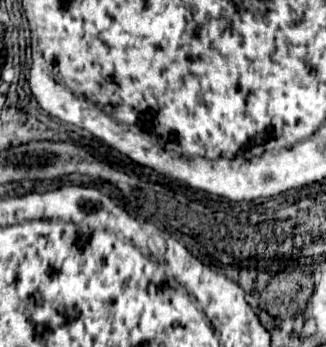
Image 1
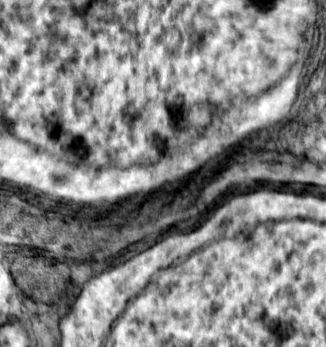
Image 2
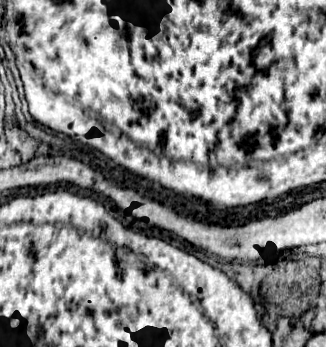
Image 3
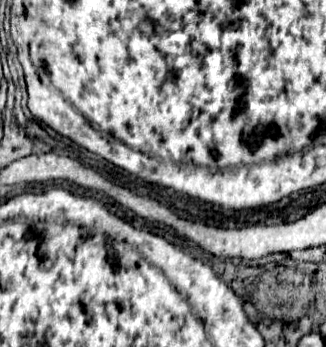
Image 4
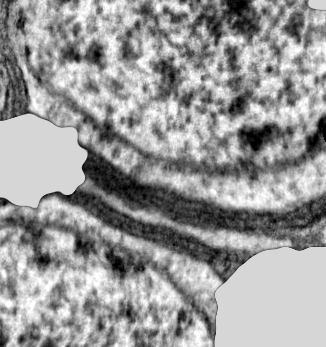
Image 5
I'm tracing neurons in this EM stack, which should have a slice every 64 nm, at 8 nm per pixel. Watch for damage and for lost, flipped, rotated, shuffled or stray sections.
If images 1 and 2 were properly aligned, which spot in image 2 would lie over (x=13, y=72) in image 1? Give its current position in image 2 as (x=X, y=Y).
(x=314, y=81)

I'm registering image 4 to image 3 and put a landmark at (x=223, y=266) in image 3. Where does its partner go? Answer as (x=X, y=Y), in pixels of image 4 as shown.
(x=217, y=266)

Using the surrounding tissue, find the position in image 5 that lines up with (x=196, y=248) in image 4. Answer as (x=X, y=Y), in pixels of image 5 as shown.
(x=197, y=244)

